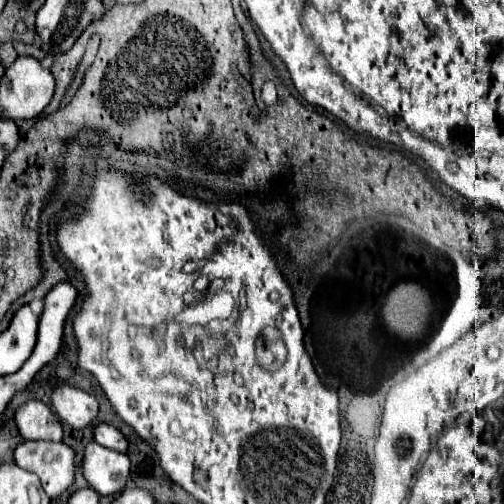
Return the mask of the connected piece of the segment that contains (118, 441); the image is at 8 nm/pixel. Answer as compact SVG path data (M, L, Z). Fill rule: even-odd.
M97 425L95 431L95 441L107 449L113 449L113 451L119 451L119 453L127 453L129 451L129 441L125 439L125 435L111 427L111 425Z

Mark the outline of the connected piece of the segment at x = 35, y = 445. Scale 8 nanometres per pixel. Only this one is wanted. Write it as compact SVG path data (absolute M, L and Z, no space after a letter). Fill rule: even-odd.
M23 441L15 451L15 463L39 475L51 499L59 497L75 481L75 451L65 443Z

